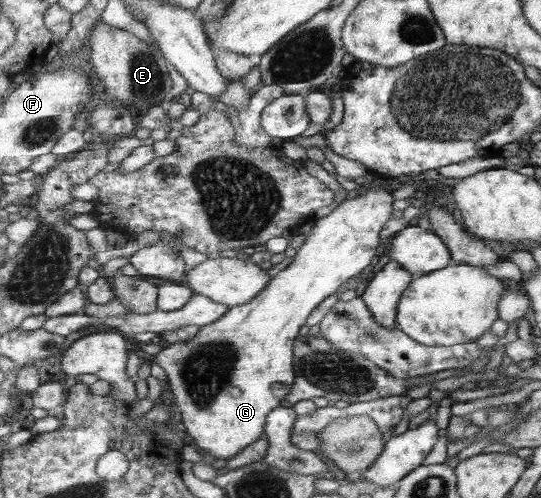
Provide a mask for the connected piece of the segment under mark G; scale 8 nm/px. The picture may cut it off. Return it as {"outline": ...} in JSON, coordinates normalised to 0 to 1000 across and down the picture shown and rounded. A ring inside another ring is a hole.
{"outline":[[[708,367],[688,369],[675,373],[671,388],[662,396],[643,400],[625,410],[610,430],[579,440],[575,444],[573,462],[566,472],[566,482],[555,498],[549,498],[543,522],[523,544],[518,544],[503,558],[495,576],[484,584],[473,600],[468,600],[460,610],[429,616],[407,643],[373,657],[370,669],[349,687],[325,689],[318,695],[311,693],[287,713],[285,721],[288,729],[307,747],[314,767],[316,789],[322,793],[322,811],[329,815],[329,823],[335,829],[336,859],[357,880],[368,904],[379,904],[383,912],[394,920],[420,928],[436,914],[445,912],[453,900],[462,898],[464,892],[477,888],[477,884],[488,878],[494,839],[497,839],[499,829],[521,815],[529,797],[536,791],[536,785],[542,783],[545,761],[549,759],[549,745],[543,731],[545,687],[553,679],[558,655],[569,649],[573,633],[588,620],[588,614],[595,610],[603,598],[610,598],[619,586],[628,584],[632,570],[638,570],[647,558],[654,558],[662,552],[673,554],[691,530],[695,510],[699,510],[699,494],[710,486],[708,480],[702,480],[702,466],[713,458],[713,446],[725,438],[725,426],[728,426],[730,420],[725,418],[728,402],[732,402],[730,392],[726,386],[721,386]]]}

